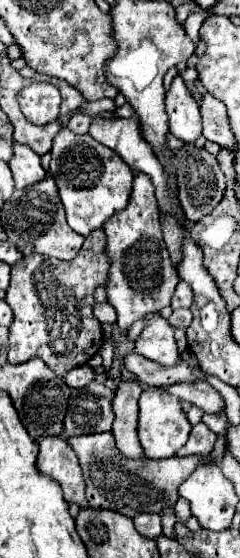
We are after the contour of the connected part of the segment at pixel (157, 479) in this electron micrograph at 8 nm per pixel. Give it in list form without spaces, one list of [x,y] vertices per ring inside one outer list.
[[[112,432],[86,434],[68,438],[68,444],[74,448],[84,480],[90,482],[90,506],[96,510],[114,510],[122,512],[128,518],[134,518],[142,512],[162,512],[178,500],[178,486],[186,476],[190,476],[198,466],[214,462],[212,456],[186,456],[186,458],[166,458],[166,460],[130,460],[124,458],[114,442]]]

